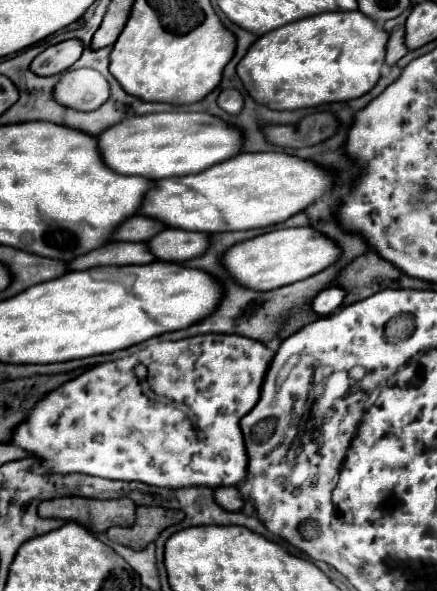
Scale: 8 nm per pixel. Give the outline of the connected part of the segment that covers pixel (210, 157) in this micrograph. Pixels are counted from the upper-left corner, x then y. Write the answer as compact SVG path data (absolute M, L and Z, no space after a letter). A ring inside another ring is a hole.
M162 112L124 118L98 134L104 164L116 174L160 180L168 176L198 174L240 152L242 136L220 118L204 112Z

